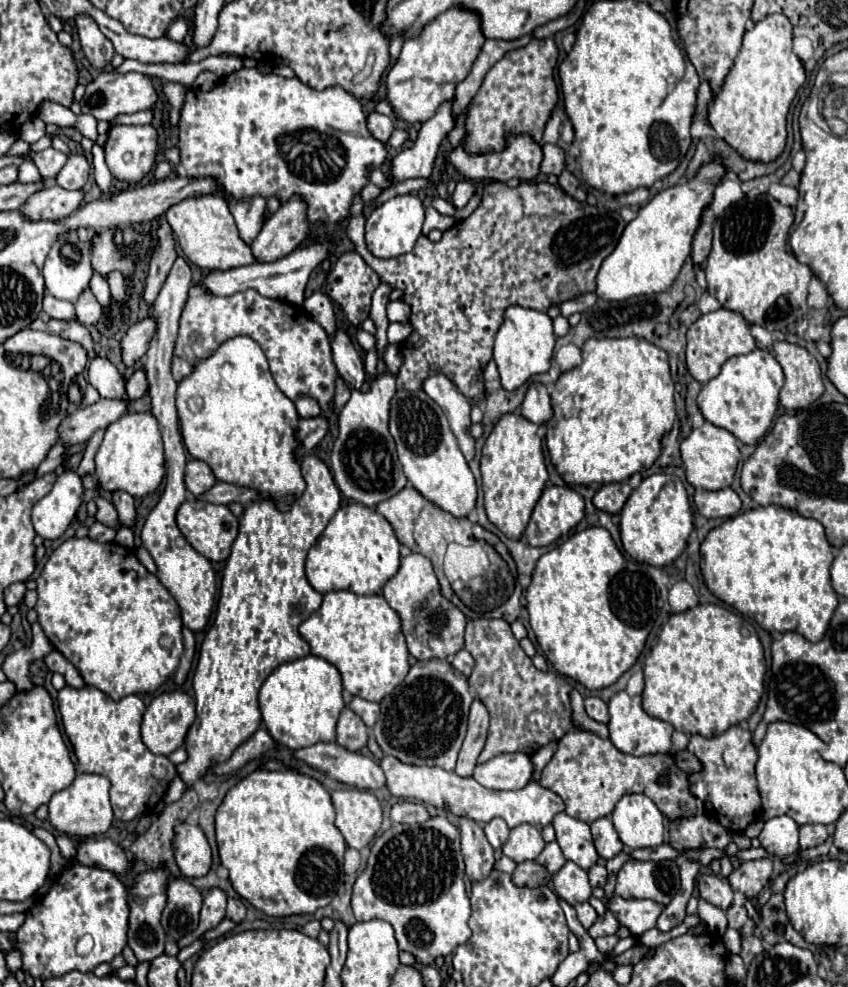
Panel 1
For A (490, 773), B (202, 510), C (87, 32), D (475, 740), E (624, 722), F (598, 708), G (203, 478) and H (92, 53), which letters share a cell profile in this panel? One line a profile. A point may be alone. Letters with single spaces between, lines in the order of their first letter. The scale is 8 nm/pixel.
A
B
C H
D
E
F
G

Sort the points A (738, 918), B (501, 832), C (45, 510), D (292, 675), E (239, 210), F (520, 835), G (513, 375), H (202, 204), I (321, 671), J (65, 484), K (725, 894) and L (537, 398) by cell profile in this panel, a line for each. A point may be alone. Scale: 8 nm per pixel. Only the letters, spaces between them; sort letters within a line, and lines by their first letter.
A
B
C J
D I
E
F
G
H
K
L

